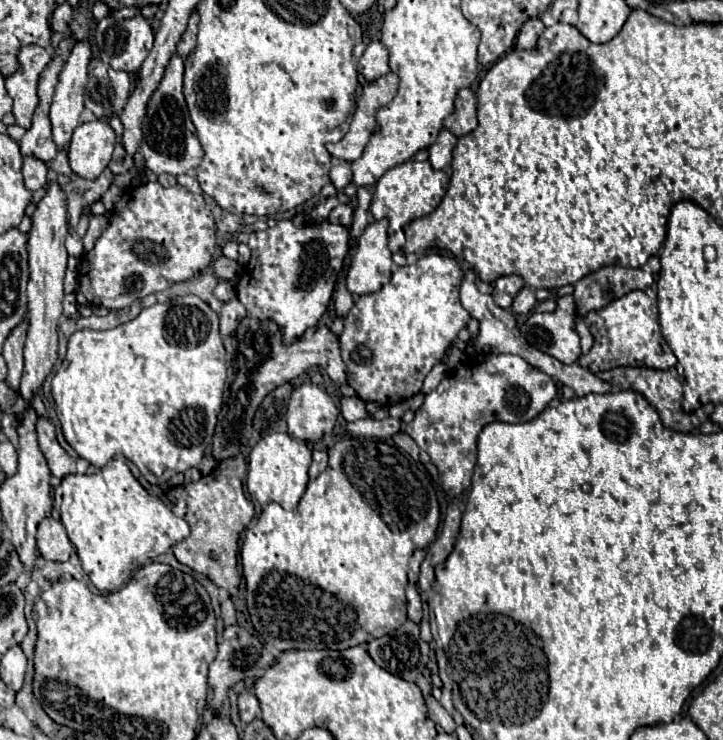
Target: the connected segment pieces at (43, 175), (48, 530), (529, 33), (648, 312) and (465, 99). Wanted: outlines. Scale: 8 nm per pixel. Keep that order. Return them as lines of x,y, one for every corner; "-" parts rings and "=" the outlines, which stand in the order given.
24,155
22,173
24,173
26,187
32,189
32,191
36,191
36,189
40,189
40,187
44,187
48,183
48,167
46,167
46,163
32,157
32,155
=
46,517
38,525
36,541
38,541
40,555
48,561
68,561
72,553
72,543
66,535
64,525
54,517
=
538,17
528,19
524,23
524,27
520,29
520,33
518,33
516,47
520,47
520,49
532,49
536,45
536,41
538,41
538,37
540,37
542,31
544,31
544,23
=
630,291
620,299
614,299
598,311
590,311
584,317
588,329
594,337
594,345
588,351
588,357
578,359
580,367
590,369
592,373
608,371
614,367
652,367
652,369
670,369
676,365
676,357
668,343
662,337
658,325
658,307
644,291
=
464,87
458,91
454,105
456,105
456,109
448,119
444,119
444,127
450,129
456,137
460,137
460,135
470,133
478,125
478,121
476,121
476,95
472,93
472,89

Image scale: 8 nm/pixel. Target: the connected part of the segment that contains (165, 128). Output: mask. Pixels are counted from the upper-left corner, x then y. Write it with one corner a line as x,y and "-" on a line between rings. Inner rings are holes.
174,55
170,59
170,65
166,67
166,73
158,89
154,91
148,103
148,113
142,127
144,139
140,145
140,153
146,161
146,167
156,175
160,173
184,175
184,173
190,173
202,161
202,147
196,137
196,129
190,121
188,107
182,95
182,79
184,79
184,59

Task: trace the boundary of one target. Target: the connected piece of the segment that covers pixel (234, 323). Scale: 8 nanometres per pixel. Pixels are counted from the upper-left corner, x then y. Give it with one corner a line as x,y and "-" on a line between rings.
230,299
230,301
222,303
222,311
220,311
220,333
222,333
222,337
230,335
238,327
240,319
244,319
244,317
246,317
246,309
238,299

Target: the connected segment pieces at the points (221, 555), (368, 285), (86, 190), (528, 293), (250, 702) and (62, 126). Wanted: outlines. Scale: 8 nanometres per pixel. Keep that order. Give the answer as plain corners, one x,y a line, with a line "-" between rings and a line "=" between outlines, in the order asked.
242,455
222,461
210,475
196,483
185,483
172,488
175,506
185,508
184,519
190,525
190,537
174,547
174,555
182,565
210,577
218,587
228,589
232,595
238,591
238,539
254,516
254,505
246,497
242,479
246,477
246,461
=
380,219
368,225
358,239
346,285
354,295
378,291
392,277
392,269
394,261
388,249
388,219
=
106,169
104,177
98,179
82,179
82,177
72,177
72,181
64,187
66,199
68,199
68,217
70,217
70,225
76,227
78,219
82,217
82,209
86,205
92,205
94,201
98,201
108,187
112,185
112,173
=
524,287
518,291
518,295
514,297
514,303
512,303
512,311
514,313
530,313
534,307
536,307
536,297
534,297
534,291
=
252,691
240,693
238,707
240,707
240,719
242,719
242,723
250,723
260,713
260,701
258,701
258,697
=
88,41
76,43
56,85
56,93
50,105
52,139
58,149
70,145
74,129
80,125
80,113
84,111
82,91
88,81
88,61
90,61

